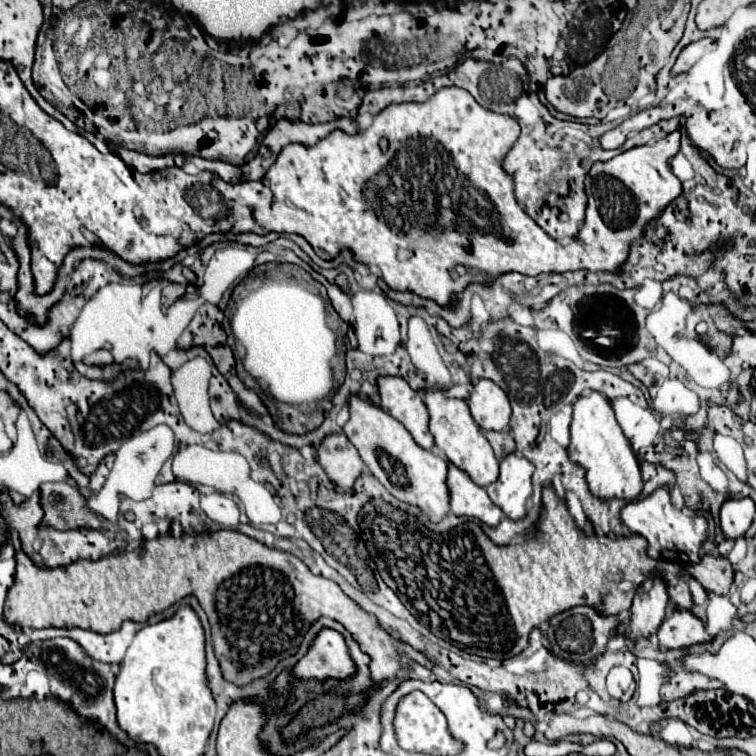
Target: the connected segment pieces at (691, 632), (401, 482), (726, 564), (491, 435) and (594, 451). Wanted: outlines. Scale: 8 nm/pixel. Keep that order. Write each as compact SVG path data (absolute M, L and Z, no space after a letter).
M673 608L657 632L661 648L687 648L691 644L709 642L711 636L705 632L703 622L689 610Z
M359 396L349 398L349 420L343 426L345 436L359 450L361 460L367 464L373 476L399 500L421 508L431 522L439 522L449 512L449 496L447 496L447 462L433 452L421 448L409 430L389 416L383 408L363 400Z
M703 556L697 564L683 564L683 570L695 576L705 590L715 594L727 594L733 582L731 562L723 556Z
M489 430L489 432L485 432L485 436L487 436L487 440L489 440L489 444L491 444L491 448L495 450L495 456L497 456L499 460L501 460L503 456L515 452L515 440L513 440L513 436L511 436L509 430L501 430L501 432Z
M591 392L589 396L581 396L573 404L571 442L567 450L569 458L587 470L587 484L595 496L633 500L643 490L643 478L637 456L629 440L625 438L621 426L617 424L609 400L601 392Z

